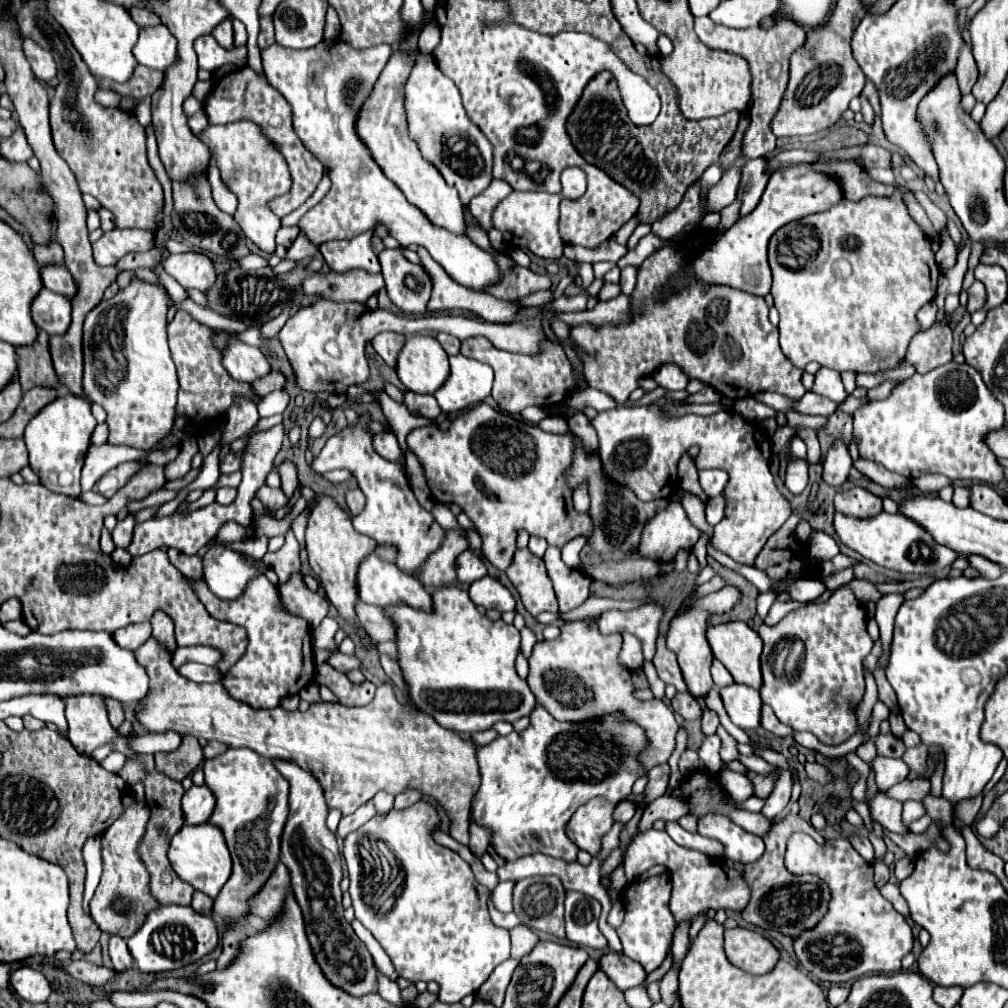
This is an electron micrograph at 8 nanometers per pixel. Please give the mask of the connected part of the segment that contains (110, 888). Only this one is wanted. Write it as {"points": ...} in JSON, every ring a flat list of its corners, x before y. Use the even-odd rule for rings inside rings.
{"points":[[134,800,124,814,102,834,102,858,104,858,104,874,96,888,94,898,90,900,90,914,102,932,120,934,122,938,130,938,140,922,144,922,146,912,156,908,158,902,148,894,148,872,136,854,136,846,144,834,144,826,148,822,148,806,146,802]]}

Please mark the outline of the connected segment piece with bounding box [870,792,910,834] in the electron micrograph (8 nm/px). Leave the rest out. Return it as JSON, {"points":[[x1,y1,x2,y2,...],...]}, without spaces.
{"points":[[878,792,870,802,872,816,894,834,908,834,910,828,902,822,902,802,888,798,884,792]]}

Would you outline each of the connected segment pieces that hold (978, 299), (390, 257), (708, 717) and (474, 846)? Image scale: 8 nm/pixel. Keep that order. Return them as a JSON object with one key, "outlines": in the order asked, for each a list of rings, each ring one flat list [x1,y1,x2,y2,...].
{"outlines":[[[975,280,967,293,969,300,966,308,972,314,984,306,986,302,986,289,982,282]],[[386,248,378,254,378,260,390,300,406,314,426,314,432,282,424,276,424,268,408,262,402,256,402,248]],[[704,710,704,714,702,714,702,734,704,734,704,736,712,736,712,734,716,732,718,724,720,724,720,720,718,720,716,712]],[[470,824,470,850,472,850,472,854,476,858,480,858,486,852,488,846,490,846,488,832,484,828,480,828,480,826,472,826]]]}

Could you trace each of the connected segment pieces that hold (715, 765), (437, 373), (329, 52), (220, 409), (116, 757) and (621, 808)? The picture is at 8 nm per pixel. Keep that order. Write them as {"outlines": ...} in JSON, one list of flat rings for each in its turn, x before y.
{"outlines":[[[714,734,712,738,706,738,702,748,698,750,698,756,700,756,700,768,704,772,716,772,720,770,720,756,718,756,718,750,720,750,720,738]],[[410,336,398,354,396,374,408,390,432,394,446,382,450,374,448,356,436,338]],[[338,38,326,40,310,50,292,50,276,42,264,48,262,64,270,86,288,100,292,106,296,134,304,146,308,146,308,150,316,154,324,166,328,166,332,178,330,192,302,216,298,228,312,244,320,246,322,242,336,238,354,238,374,224,384,224,390,228,390,236,394,236,402,246,424,246,458,284,472,290,486,290,486,286,496,282,500,276,494,258,472,244,466,234,454,236,428,226,424,216,414,206,408,206,400,190,384,178,384,172,376,166,368,148,360,142,360,138,356,138,356,114,364,104,364,98,368,98,390,54,392,46,388,44,368,50,352,50,352,46,340,42]],[[178,308,174,320,168,324,168,342,170,342,170,354,178,370,180,390,178,390,178,414,188,416,194,420,196,426,212,426,220,420,220,416,230,408,232,400,242,394,246,398,252,398,258,402,260,398,252,394,250,384,236,382,228,376,228,372,220,366,222,354,214,348,210,340,212,330,198,320,194,320,186,310]],[[112,752,106,760,102,760,102,766,108,770,108,772,118,772,126,762,126,756,122,752]],[[620,802,614,810,614,820,618,822,628,822,632,816,634,816,634,804,632,802]]]}

